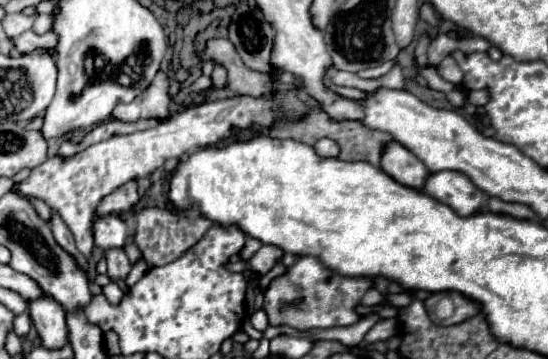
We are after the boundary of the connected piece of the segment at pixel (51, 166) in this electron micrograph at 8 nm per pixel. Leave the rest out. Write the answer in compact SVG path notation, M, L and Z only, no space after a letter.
M295 89L289 91L275 91L271 97L251 97L251 95L237 95L227 97L221 101L203 103L199 107L191 107L177 117L171 117L167 123L159 123L153 129L137 131L131 135L115 135L107 141L95 143L75 155L73 159L61 159L59 155L49 157L41 167L31 169L31 175L25 183L17 185L17 189L25 195L33 195L43 199L53 211L57 211L67 227L71 229L77 249L85 259L93 253L93 235L91 223L95 219L97 203L127 183L129 179L149 177L153 171L161 169L165 161L175 157L189 157L199 149L213 147L219 141L225 141L235 135L235 131L243 131L249 127L271 129L277 121L297 123L309 115L309 105L299 97Z

